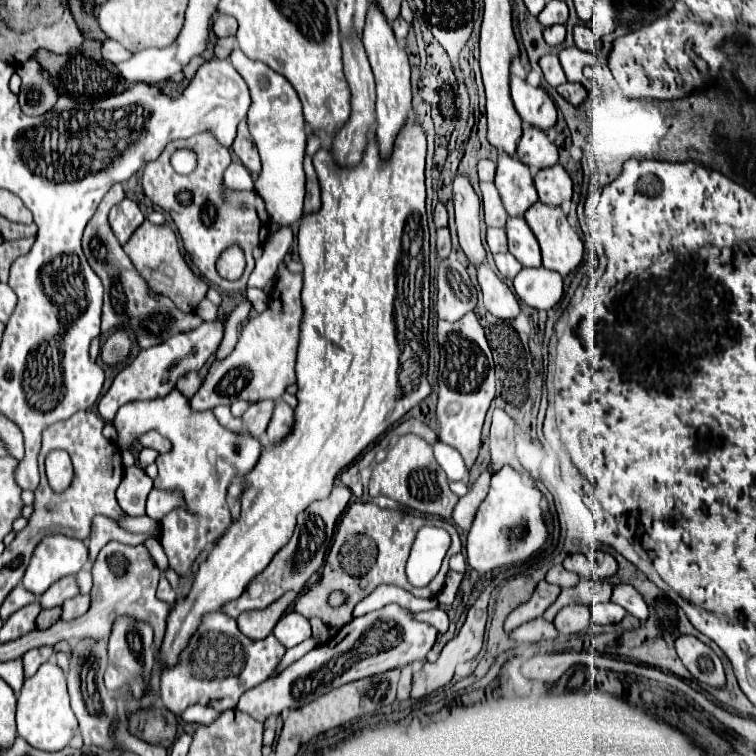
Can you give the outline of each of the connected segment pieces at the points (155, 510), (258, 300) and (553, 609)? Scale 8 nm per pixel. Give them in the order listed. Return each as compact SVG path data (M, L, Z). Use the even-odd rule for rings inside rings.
M152 489L146 503L146 515L154 521L160 521L166 513L182 507L182 495L180 491L164 491L164 489Z
M248 287L248 299L254 303L254 311L256 313L262 313L266 307L268 307L268 299L266 295L260 291L260 289L254 289L254 287Z
M588 579L588 581L580 581L576 587L570 587L570 589L562 589L562 593L558 595L558 599L546 609L546 613L542 615L546 621L552 621L554 615L566 607L566 605L576 605L576 603L582 603L582 605L594 605L594 603L604 603L604 601L610 601L610 595L612 595L612 585L606 581L606 579Z

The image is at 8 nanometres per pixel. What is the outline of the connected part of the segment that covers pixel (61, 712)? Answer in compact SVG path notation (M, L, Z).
M48 661L22 685L16 703L16 731L24 741L40 751L60 751L70 743L76 729L78 721L70 709L66 675L56 663Z

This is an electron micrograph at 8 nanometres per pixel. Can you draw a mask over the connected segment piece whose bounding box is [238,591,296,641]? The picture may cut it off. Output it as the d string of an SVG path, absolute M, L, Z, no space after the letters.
M286 591L278 601L274 601L272 605L268 605L262 611L246 611L238 617L238 629L250 637L250 639L264 639L272 633L274 625L278 623L278 619L284 615L284 611L288 609L288 605L296 599L294 591Z

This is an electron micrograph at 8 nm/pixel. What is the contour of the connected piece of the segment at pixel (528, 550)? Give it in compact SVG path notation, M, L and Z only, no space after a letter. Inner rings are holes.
M504 465L500 471L492 473L490 491L466 537L466 561L472 569L488 573L500 567L512 567L526 561L536 553L548 539L548 529L540 511L542 493L536 487L534 479L514 471L510 465Z

